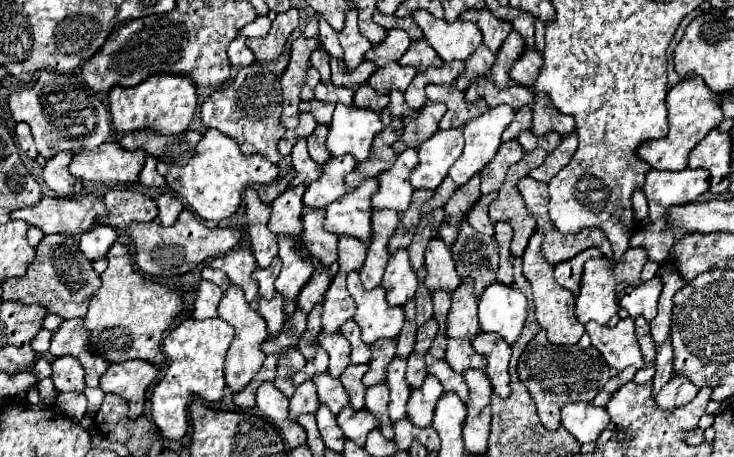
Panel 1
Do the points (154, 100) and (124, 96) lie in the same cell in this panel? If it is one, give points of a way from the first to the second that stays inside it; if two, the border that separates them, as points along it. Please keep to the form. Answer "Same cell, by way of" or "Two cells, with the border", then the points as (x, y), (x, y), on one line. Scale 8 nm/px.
Same cell, by way of (153, 101), (131, 108)

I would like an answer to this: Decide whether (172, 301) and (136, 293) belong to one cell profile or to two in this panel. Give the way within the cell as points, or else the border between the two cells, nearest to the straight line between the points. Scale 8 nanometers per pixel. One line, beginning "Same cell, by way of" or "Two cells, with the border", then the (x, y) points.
Same cell, by way of (154, 299)

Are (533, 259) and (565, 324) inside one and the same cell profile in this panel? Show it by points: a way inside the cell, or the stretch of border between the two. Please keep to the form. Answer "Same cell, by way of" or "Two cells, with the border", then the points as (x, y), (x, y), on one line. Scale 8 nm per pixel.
Same cell, by way of (543, 289)

